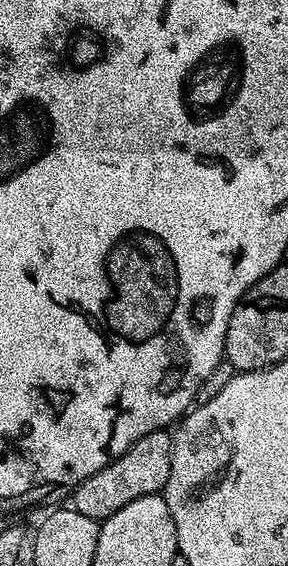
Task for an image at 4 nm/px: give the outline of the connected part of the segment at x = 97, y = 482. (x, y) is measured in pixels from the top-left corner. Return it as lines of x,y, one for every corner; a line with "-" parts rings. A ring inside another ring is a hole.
159,429
150,435
142,435
126,455
118,455
114,463
102,467
102,471
94,471
81,485
75,486
70,494
71,508
78,511
78,515
87,515
90,519
103,522
114,511
122,511
126,503
134,503
134,499
142,499
146,495
163,494
166,483
170,479
170,463
172,462
172,433
168,429

